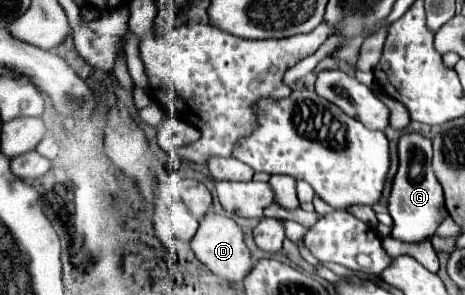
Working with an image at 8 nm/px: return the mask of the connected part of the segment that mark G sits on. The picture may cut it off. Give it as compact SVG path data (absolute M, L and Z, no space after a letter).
M401 133L397 151L399 151L399 167L387 197L387 209L393 219L391 237L403 243L421 243L431 239L437 227L447 217L441 211L443 207L441 185L437 183L437 177L433 175L431 169L431 139L421 133Z

